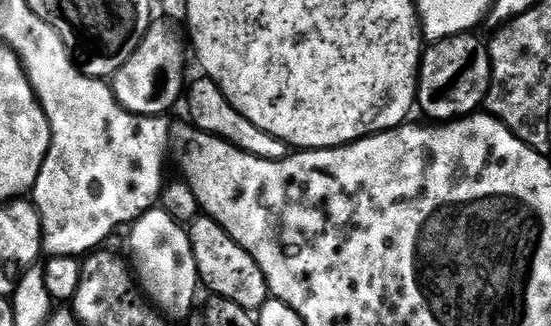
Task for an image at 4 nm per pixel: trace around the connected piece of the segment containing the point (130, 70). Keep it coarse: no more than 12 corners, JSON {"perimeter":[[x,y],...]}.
{"perimeter":[[167,22],[110,77],[116,101],[164,116],[181,99],[184,48]]}

